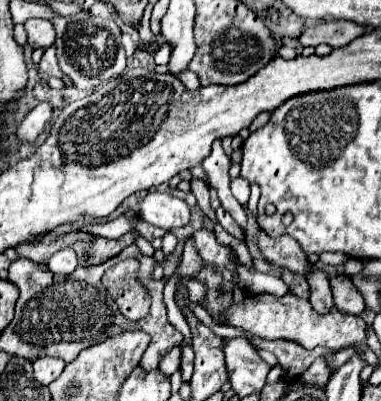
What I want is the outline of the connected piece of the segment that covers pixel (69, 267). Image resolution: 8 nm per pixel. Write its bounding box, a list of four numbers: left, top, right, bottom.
[47,249,77,275]

